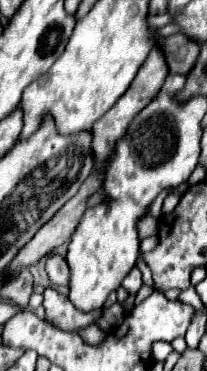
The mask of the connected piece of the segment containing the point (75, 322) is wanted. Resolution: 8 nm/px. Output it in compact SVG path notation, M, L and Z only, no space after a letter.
M52 288L44 290L44 310L46 310L46 320L64 330L64 332L80 332L82 328L96 324L102 316L102 310L92 310L92 312L80 312L68 302L66 296L58 294Z

